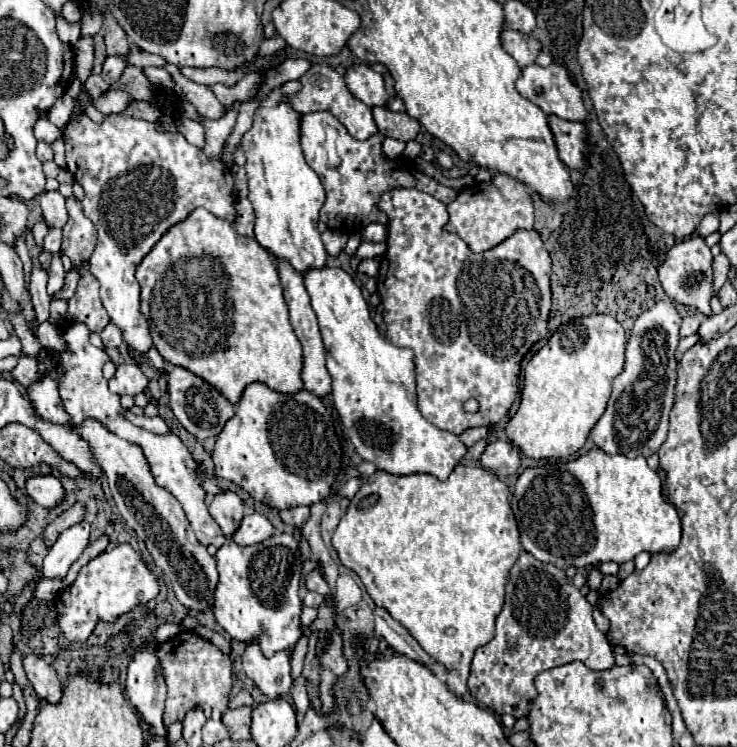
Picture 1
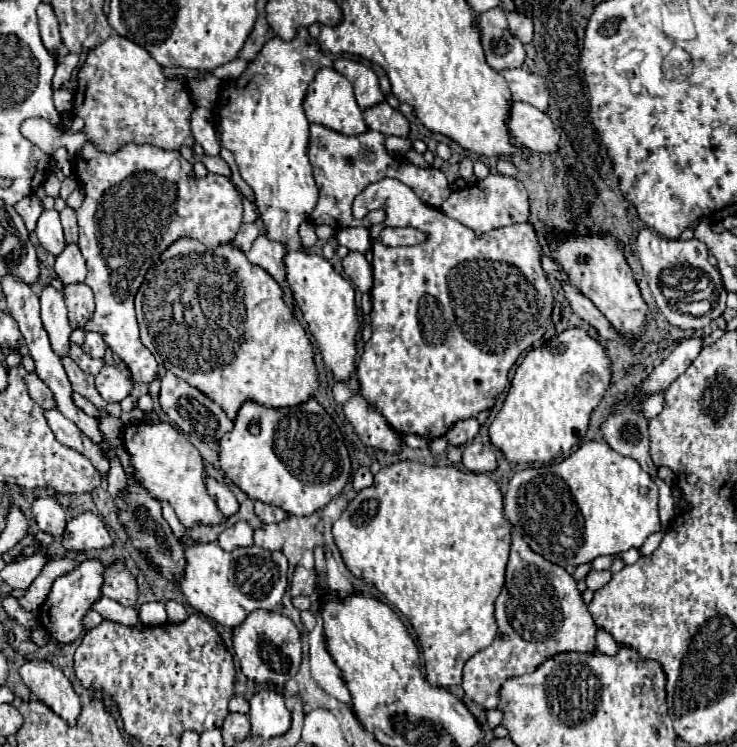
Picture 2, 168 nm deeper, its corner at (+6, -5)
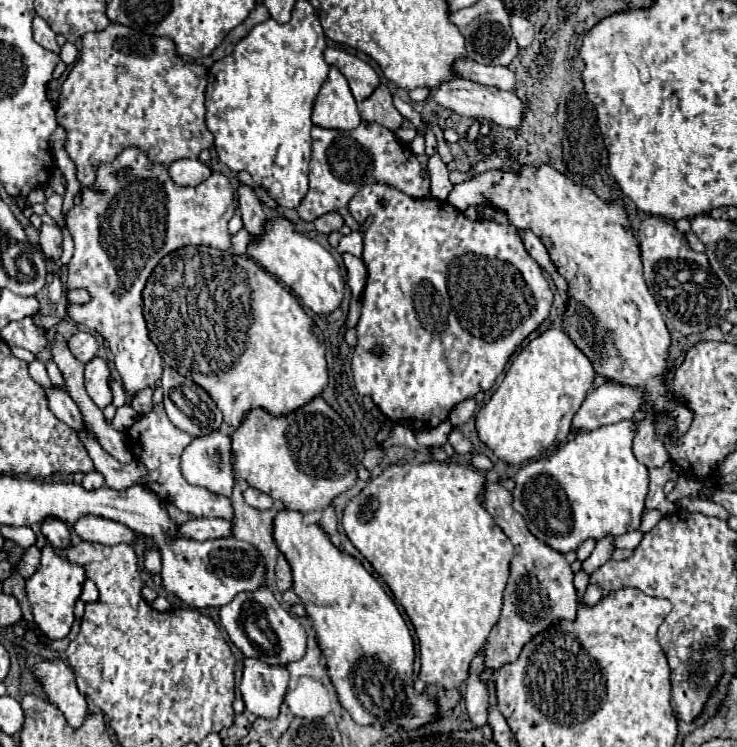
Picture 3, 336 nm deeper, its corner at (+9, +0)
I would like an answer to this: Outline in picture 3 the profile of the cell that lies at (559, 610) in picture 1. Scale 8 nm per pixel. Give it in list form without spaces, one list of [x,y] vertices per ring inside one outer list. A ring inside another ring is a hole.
[[[486,483],[478,499],[482,507],[494,517],[494,523],[506,533],[506,537],[514,545],[514,561],[504,591],[502,615],[484,645],[486,667],[482,671],[482,681],[486,683],[488,673],[500,669],[500,665],[514,661],[518,657],[528,637],[534,637],[536,633],[548,629],[552,621],[560,621],[560,619],[572,621],[576,617],[578,595],[572,583],[574,573],[570,569],[570,563],[564,559],[562,553],[554,551],[544,541],[540,541],[530,533],[524,517],[512,507],[512,493],[508,489],[504,489],[500,483]]]

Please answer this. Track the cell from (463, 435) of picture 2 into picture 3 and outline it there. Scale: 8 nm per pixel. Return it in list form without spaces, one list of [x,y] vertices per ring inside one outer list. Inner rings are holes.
[[[464,399],[464,401],[460,401],[454,409],[452,409],[452,413],[448,415],[448,421],[456,427],[456,425],[460,425],[460,423],[466,423],[472,415],[474,415],[474,409],[476,409],[476,399]]]

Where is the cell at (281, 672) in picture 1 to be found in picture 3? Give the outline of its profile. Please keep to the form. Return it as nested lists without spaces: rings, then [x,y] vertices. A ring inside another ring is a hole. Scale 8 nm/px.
[[[266,585],[256,591],[238,593],[232,603],[218,609],[220,623],[230,635],[230,641],[244,653],[244,657],[256,657],[270,665],[288,665],[298,661],[306,653],[306,631],[272,595]]]

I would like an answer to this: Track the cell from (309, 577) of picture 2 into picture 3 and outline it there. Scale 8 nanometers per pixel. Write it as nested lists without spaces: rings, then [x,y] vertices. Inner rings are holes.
[[[278,555],[278,563],[276,563],[276,585],[278,585],[278,591],[282,591],[282,593],[292,587],[292,571],[290,571],[290,565],[284,559],[284,555]]]

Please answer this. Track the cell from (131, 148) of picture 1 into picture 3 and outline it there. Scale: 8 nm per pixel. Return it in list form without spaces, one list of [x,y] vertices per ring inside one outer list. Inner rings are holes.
[[[124,149],[112,163],[100,165],[96,183],[92,189],[84,189],[82,201],[74,205],[66,217],[66,225],[74,239],[74,257],[68,263],[68,289],[86,289],[90,293],[90,301],[84,305],[68,303],[66,315],[88,329],[98,331],[110,345],[114,353],[114,365],[120,373],[124,389],[130,397],[140,393],[146,387],[152,387],[162,377],[162,357],[152,339],[148,337],[144,313],[142,313],[142,291],[154,267],[168,253],[186,247],[186,245],[208,245],[220,251],[230,249],[230,233],[228,221],[236,211],[234,189],[230,181],[222,173],[212,173],[210,179],[196,187],[178,187],[164,165],[152,165],[148,157],[136,149]],[[122,167],[130,167],[132,171],[126,179],[116,179],[116,171]]]

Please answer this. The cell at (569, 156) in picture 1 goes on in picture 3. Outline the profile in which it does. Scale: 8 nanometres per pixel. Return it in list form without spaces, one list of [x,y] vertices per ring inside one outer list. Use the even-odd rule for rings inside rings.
[[[462,77],[450,79],[450,81],[442,83],[440,87],[436,87],[432,91],[432,99],[438,105],[452,109],[458,115],[480,119],[480,121],[494,121],[500,127],[518,129],[520,123],[522,123],[522,117],[524,117],[524,103],[514,93],[502,91],[502,89],[496,89],[496,87],[486,87],[486,85],[480,85],[480,83],[462,79]]]

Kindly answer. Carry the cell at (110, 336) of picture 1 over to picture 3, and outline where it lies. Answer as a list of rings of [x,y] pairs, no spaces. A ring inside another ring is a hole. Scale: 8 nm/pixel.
[[[80,331],[80,333],[76,333],[76,335],[70,337],[68,349],[70,349],[70,353],[72,353],[78,361],[88,363],[90,359],[96,357],[98,343],[96,343],[96,339],[94,339],[90,333],[82,333],[82,331]]]

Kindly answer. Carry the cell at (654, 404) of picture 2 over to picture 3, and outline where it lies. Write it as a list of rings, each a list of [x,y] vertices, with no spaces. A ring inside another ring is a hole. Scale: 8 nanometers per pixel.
[[[646,419],[642,423],[636,423],[636,437],[634,437],[634,455],[640,463],[646,467],[662,467],[670,457],[666,447],[662,445],[660,437],[656,435],[652,423]]]

